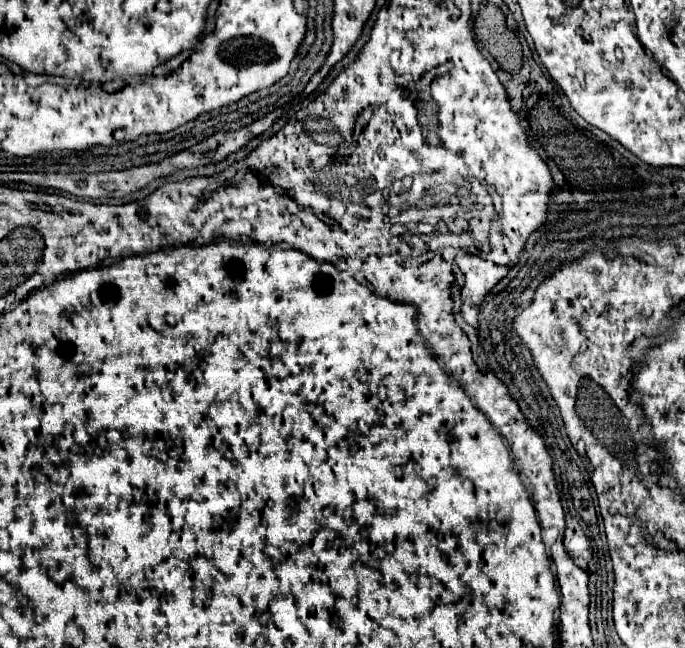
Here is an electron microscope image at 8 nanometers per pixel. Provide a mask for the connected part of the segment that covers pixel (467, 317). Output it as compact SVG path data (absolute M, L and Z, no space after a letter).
M470 252L457 256L454 262L463 274L466 274L466 286L462 288L461 315L466 324L478 328L478 307L482 304L486 292L490 292L516 262L492 264L484 260L480 254Z

